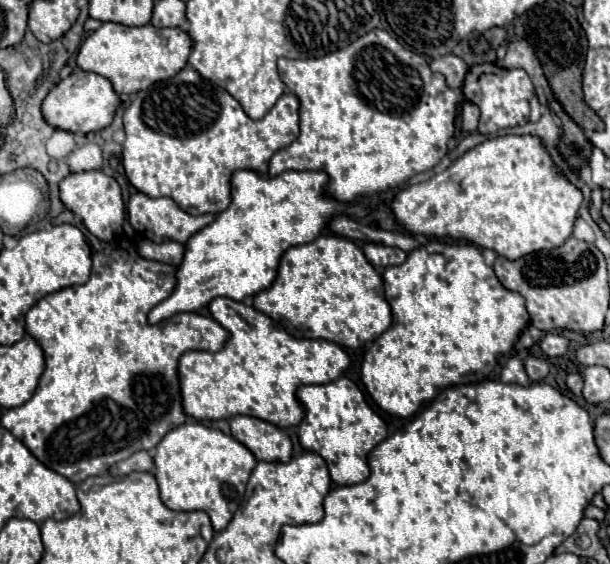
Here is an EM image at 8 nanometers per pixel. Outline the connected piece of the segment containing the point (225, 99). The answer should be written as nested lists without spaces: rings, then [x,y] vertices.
[[[186,64],[176,76],[156,82],[148,90],[136,94],[124,112],[124,128],[126,140],[122,146],[122,166],[130,184],[138,192],[150,198],[168,196],[190,214],[216,214],[228,208],[228,182],[233,172],[249,169],[266,174],[272,154],[290,146],[298,138],[298,100],[286,92],[262,120],[250,120],[226,90],[204,80],[190,64]]]

